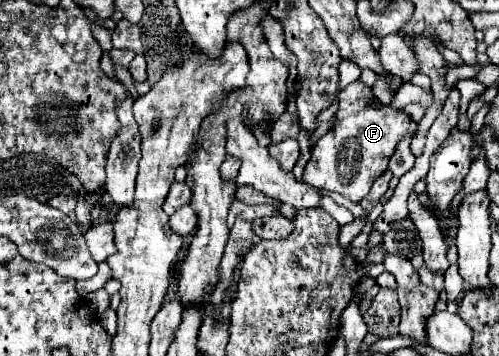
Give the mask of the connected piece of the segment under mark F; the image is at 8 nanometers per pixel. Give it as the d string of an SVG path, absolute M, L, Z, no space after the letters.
M354 81L344 87L338 99L340 105L336 113L336 127L316 141L302 181L316 189L336 191L352 203L360 203L370 191L370 185L386 171L398 141L408 133L410 119L392 105L372 109L372 89L362 81Z

